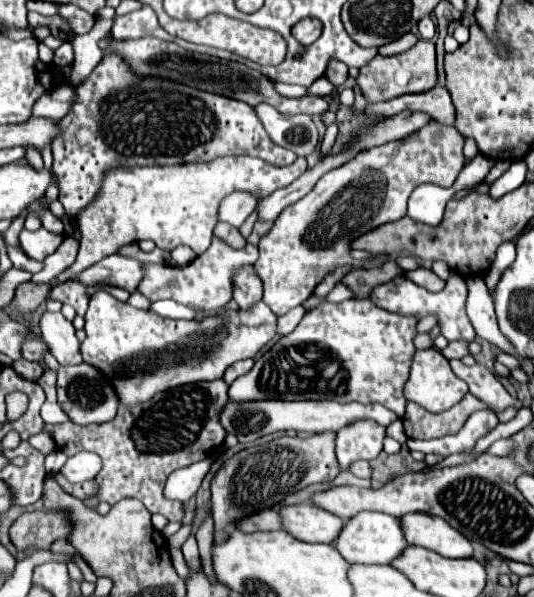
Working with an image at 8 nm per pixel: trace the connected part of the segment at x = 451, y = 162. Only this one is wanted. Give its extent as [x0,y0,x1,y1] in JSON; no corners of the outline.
[255,120,465,316]

